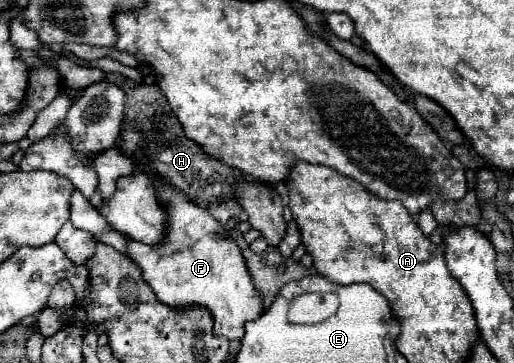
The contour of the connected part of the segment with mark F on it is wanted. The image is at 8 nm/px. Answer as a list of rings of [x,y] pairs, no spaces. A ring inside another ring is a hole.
[[[159,181],[155,187],[167,207],[167,217],[171,219],[167,237],[159,247],[129,241],[129,257],[143,269],[145,283],[155,291],[163,305],[207,307],[213,315],[213,333],[231,341],[241,341],[245,323],[257,319],[263,313],[263,299],[251,283],[241,249],[237,247],[235,239],[227,237],[225,229],[217,219],[211,217],[207,209],[191,203],[181,191],[165,181]]]

